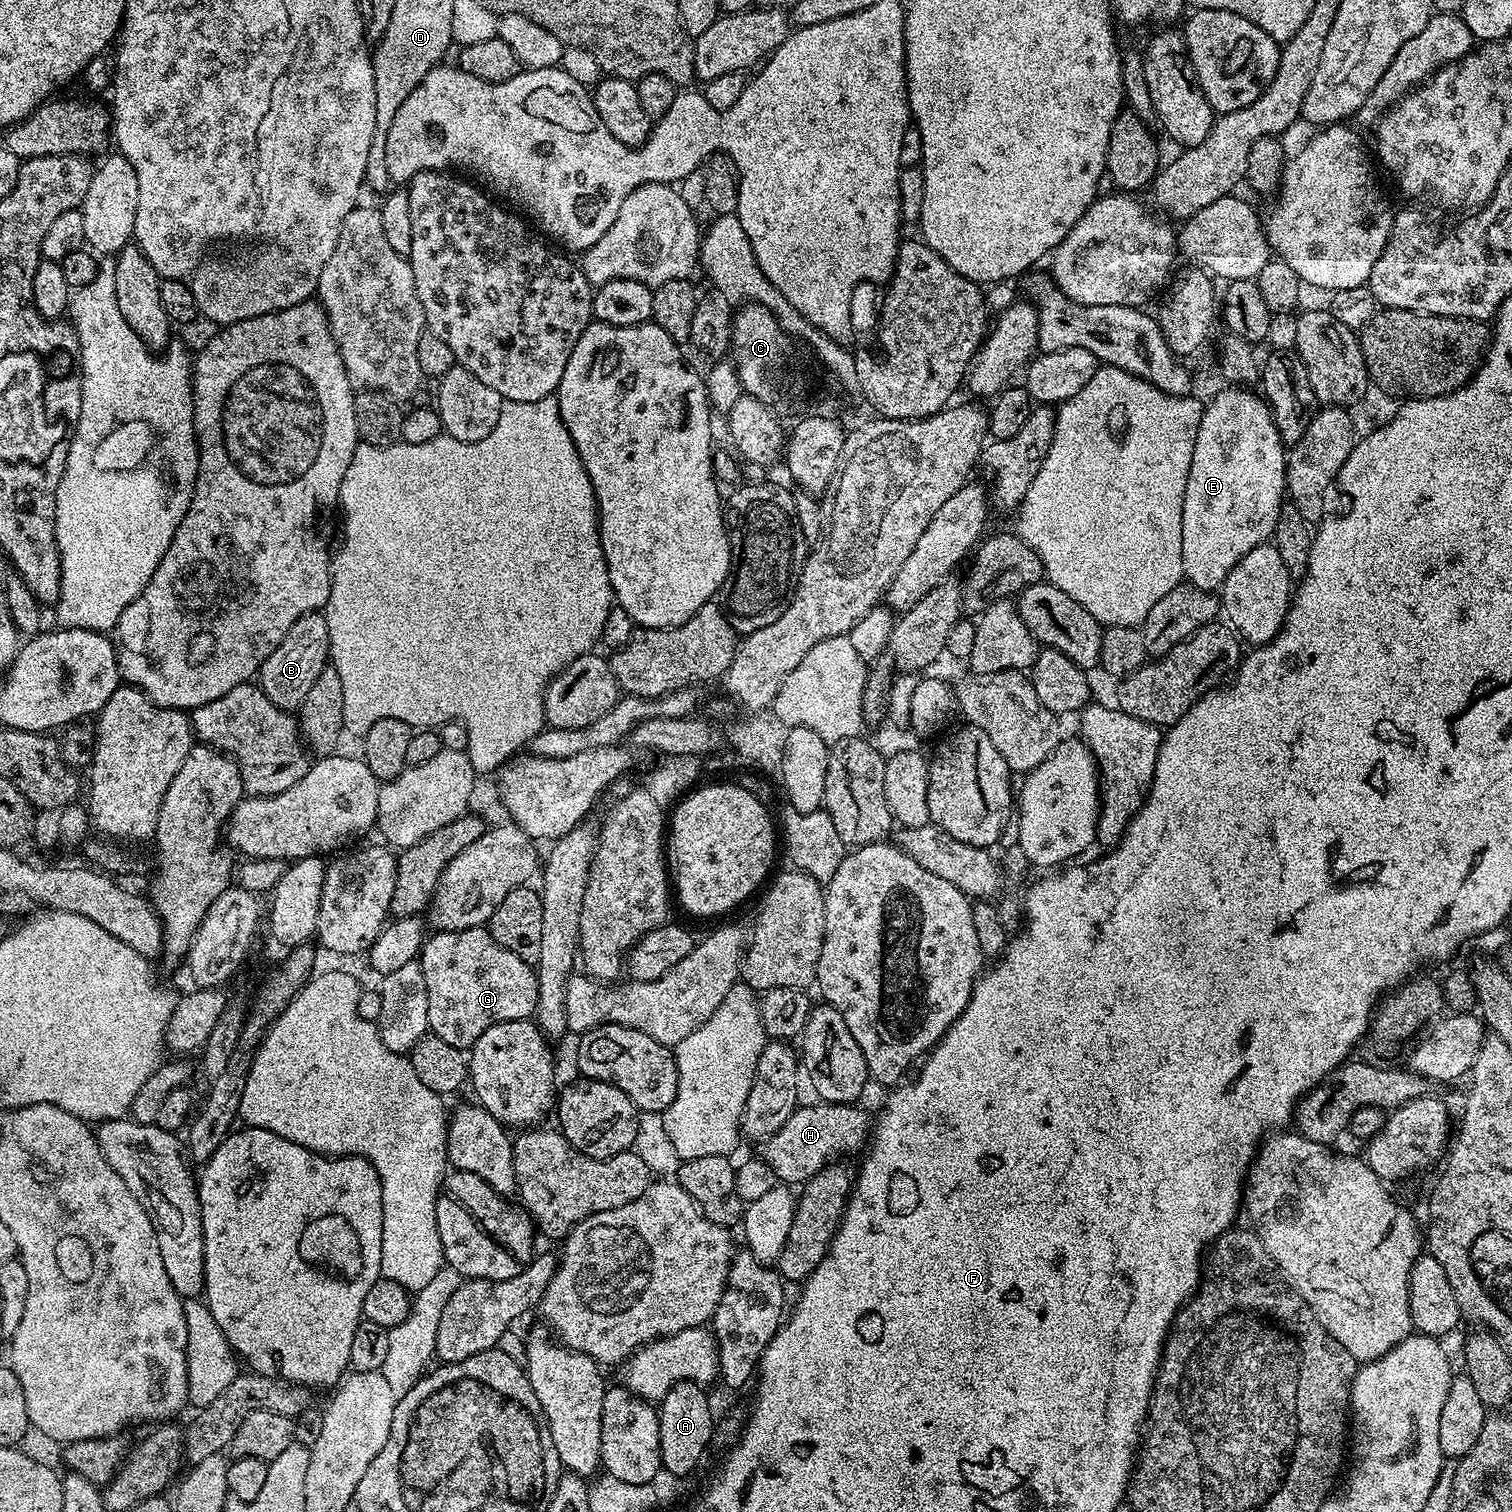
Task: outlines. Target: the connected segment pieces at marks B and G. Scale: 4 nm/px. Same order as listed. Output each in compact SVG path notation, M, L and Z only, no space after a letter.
M319 611L308 612L290 626L286 638L282 638L282 642L278 642L274 651L264 659L258 673L258 686L274 706L285 710L299 709L310 686L314 686L329 660L326 618Z
M487 927L467 928L453 932L433 931L424 941L418 957L422 975L426 978L426 1014L431 1035L450 1042L450 1046L461 1050L471 1049L473 1044L490 1030L490 1026L526 1020L535 1013L538 1002L538 978L531 964L522 962L518 954L510 954L506 946L498 946Z

